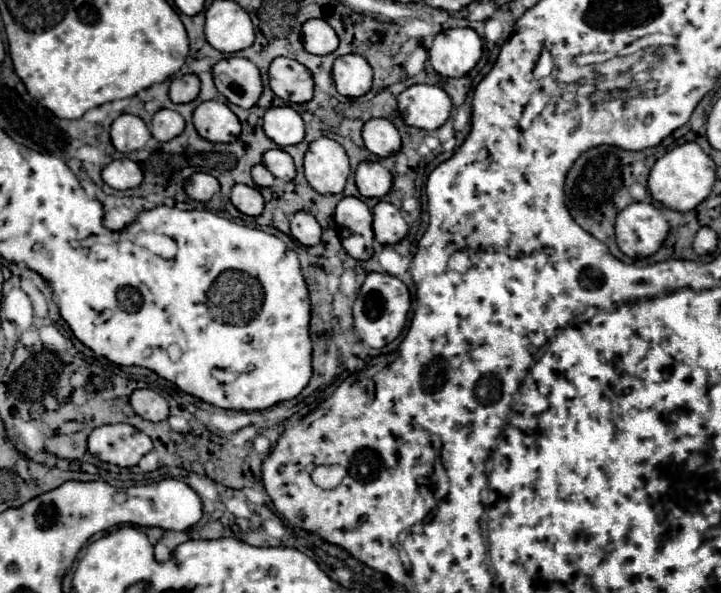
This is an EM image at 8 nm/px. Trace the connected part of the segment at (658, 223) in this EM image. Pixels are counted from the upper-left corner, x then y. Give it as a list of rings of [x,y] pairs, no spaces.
[[[631,203],[617,215],[615,237],[627,257],[653,255],[669,233],[669,223],[657,207],[649,203]]]

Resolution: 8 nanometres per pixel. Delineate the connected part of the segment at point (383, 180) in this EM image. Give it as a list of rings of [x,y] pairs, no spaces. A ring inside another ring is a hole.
[[[361,161],[355,171],[355,185],[363,197],[383,197],[391,183],[391,173],[379,161]]]

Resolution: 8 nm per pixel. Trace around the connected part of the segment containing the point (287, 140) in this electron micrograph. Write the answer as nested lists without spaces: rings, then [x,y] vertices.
[[[289,105],[269,107],[263,115],[263,129],[269,139],[273,139],[279,147],[297,145],[305,137],[303,119]]]

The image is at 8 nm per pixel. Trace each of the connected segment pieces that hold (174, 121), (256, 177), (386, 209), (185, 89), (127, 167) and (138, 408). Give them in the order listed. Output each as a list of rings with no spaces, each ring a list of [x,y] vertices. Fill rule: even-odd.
[[[159,109],[151,121],[151,135],[157,141],[169,141],[177,137],[183,131],[183,127],[185,127],[185,121],[177,111]]]
[[[259,163],[259,165],[253,167],[253,181],[255,181],[257,187],[271,187],[275,183],[275,177],[267,171],[265,165]]]
[[[377,203],[373,209],[373,233],[381,245],[395,245],[407,235],[407,223],[403,213],[391,203]]]
[[[179,75],[171,81],[169,99],[173,103],[189,103],[199,93],[199,79],[197,75]]]
[[[115,159],[101,171],[103,181],[113,189],[133,189],[143,181],[143,173],[131,159]]]
[[[135,389],[131,393],[133,411],[147,421],[163,421],[169,417],[167,401],[151,389]]]

